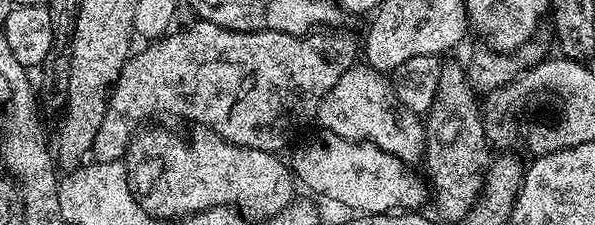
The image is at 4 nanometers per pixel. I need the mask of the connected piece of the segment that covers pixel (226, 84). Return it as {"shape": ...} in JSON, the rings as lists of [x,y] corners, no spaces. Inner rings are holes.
{"shape":[[[196,20],[193,23],[189,30],[177,29],[155,44],[145,45],[148,47],[141,54],[133,53],[129,57],[109,93],[106,116],[98,128],[98,136],[94,136],[91,157],[96,162],[121,161],[134,135],[145,125],[143,122],[155,114],[173,114],[176,118],[196,122],[192,124],[212,130],[219,138],[236,146],[280,152],[299,126],[319,115],[326,92],[330,92],[340,77],[358,62],[358,42],[344,28],[324,28],[301,35],[269,30],[243,34],[209,22]]]}

